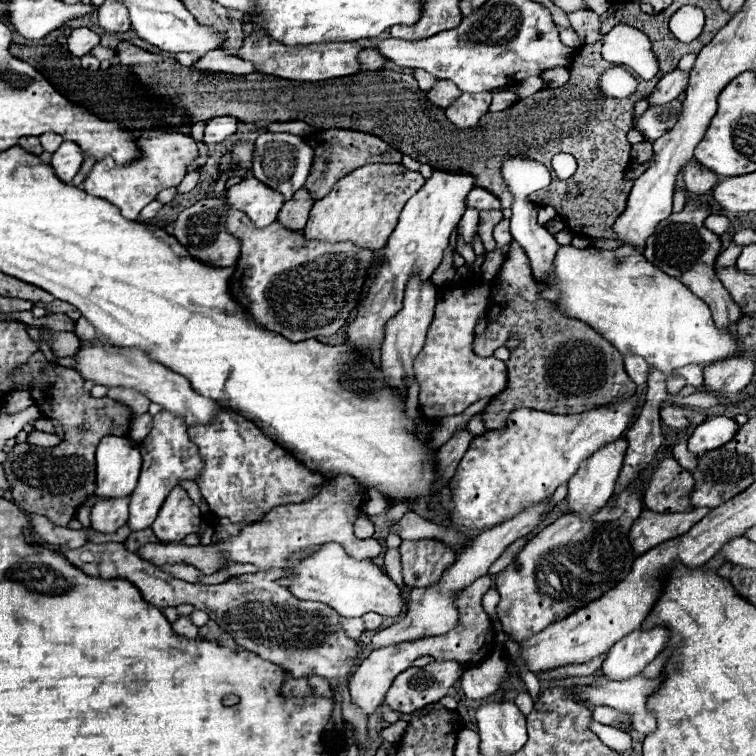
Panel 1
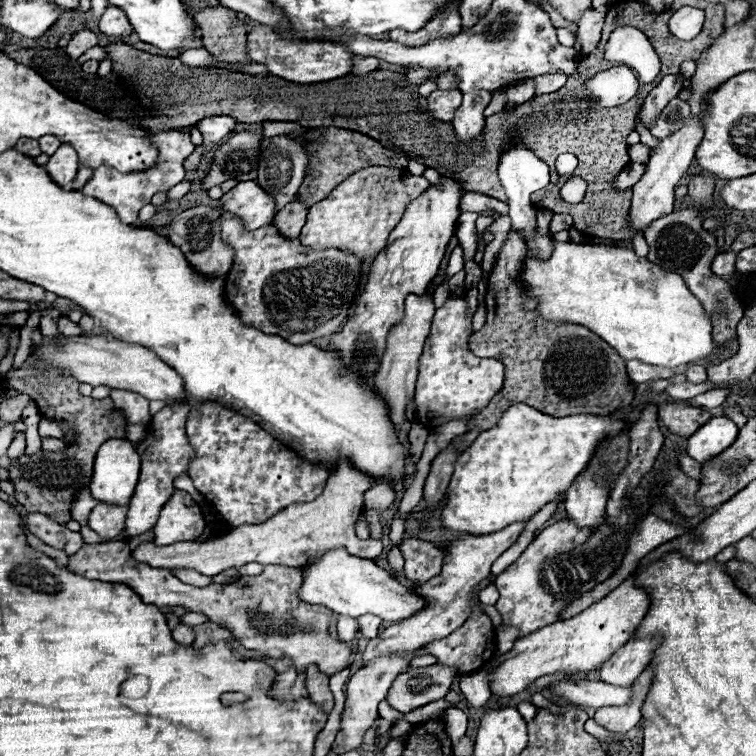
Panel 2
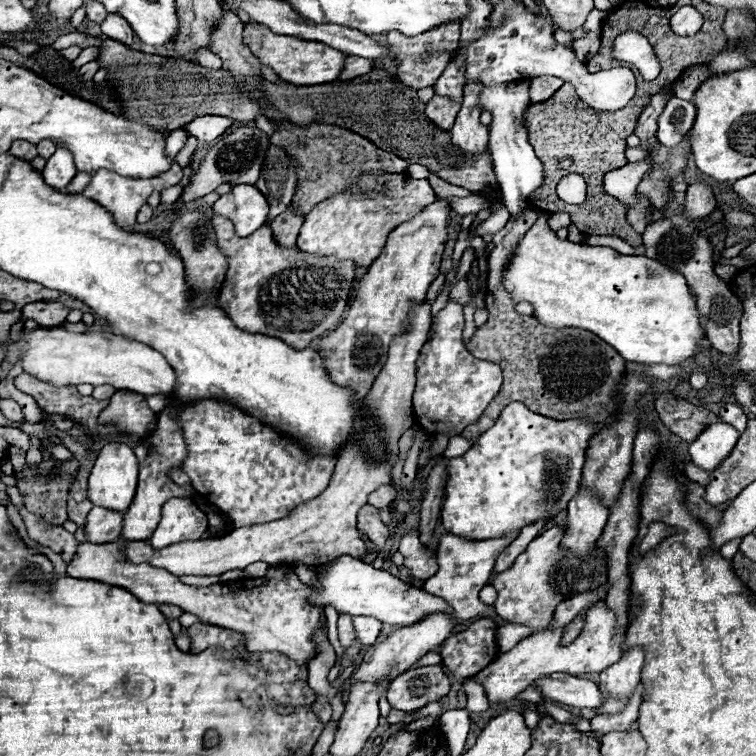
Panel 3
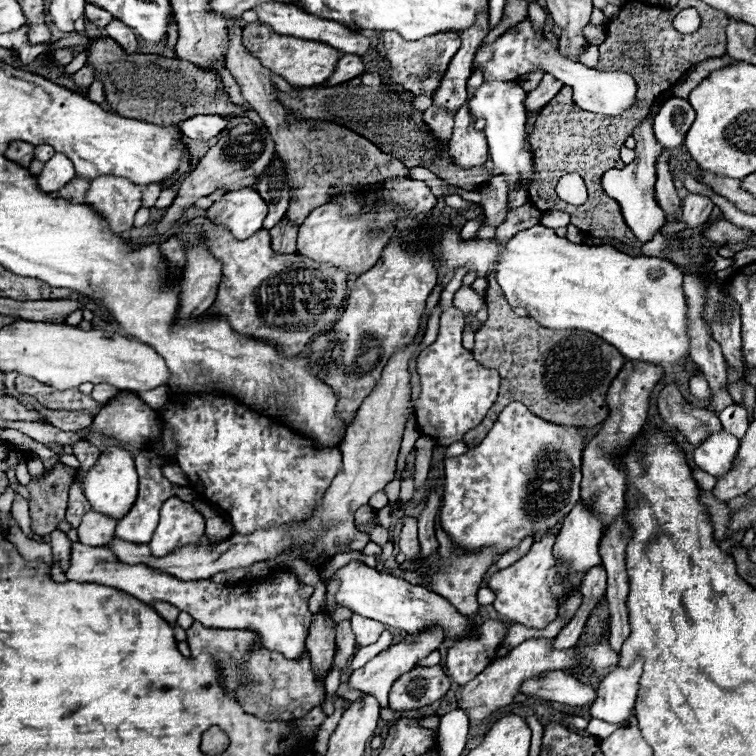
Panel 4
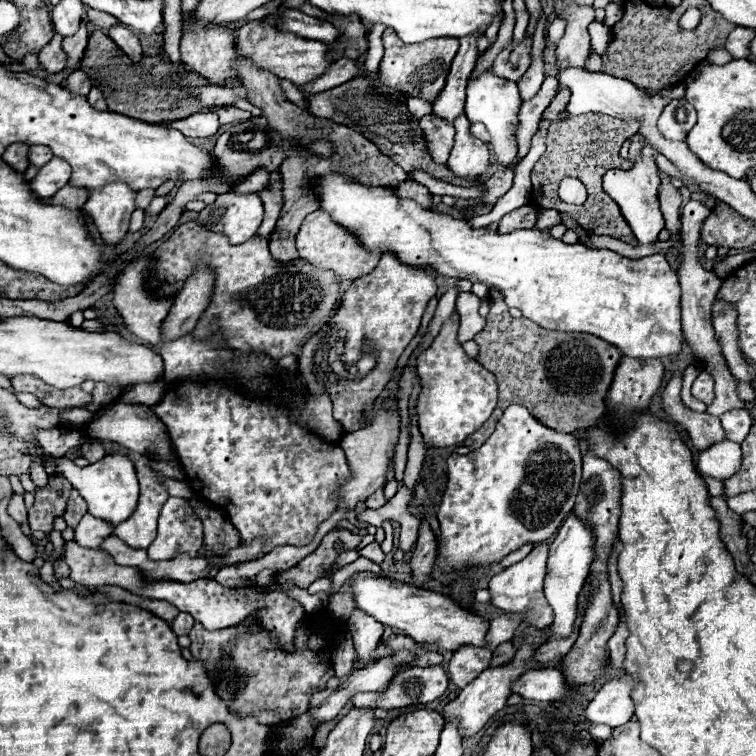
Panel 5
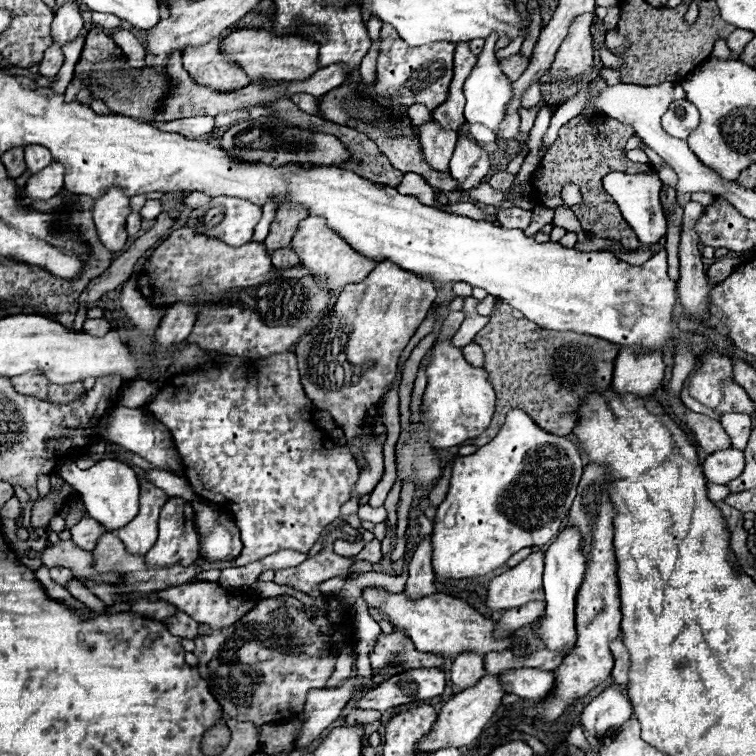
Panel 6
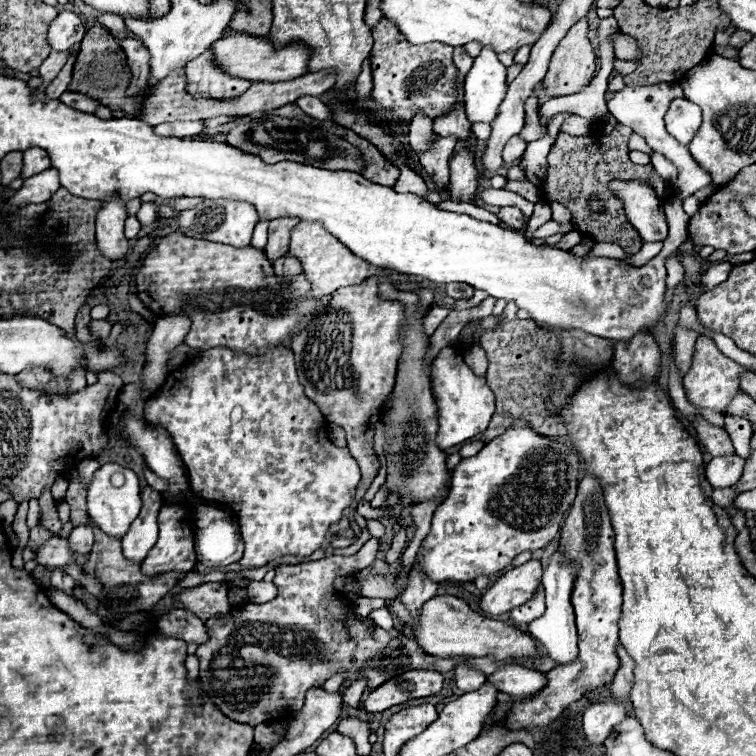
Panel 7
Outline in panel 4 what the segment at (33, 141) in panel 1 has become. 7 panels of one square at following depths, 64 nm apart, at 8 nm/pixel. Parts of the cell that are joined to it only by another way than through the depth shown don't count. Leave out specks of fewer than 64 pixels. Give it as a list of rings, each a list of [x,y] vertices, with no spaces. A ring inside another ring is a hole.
[[[16,140],[8,146],[6,154],[4,154],[8,160],[16,162],[16,164],[22,164],[24,168],[30,166],[30,162],[34,160],[34,146],[28,144],[28,142],[22,142],[22,140]]]

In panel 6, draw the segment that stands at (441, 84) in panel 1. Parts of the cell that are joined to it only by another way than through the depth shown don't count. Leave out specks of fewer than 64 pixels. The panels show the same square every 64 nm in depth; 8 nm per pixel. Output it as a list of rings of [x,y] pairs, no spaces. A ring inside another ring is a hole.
[[[434,120],[424,122],[420,128],[420,142],[422,142],[424,158],[436,170],[448,172],[448,162],[452,158],[456,140],[458,140],[458,134],[454,130],[446,130]]]

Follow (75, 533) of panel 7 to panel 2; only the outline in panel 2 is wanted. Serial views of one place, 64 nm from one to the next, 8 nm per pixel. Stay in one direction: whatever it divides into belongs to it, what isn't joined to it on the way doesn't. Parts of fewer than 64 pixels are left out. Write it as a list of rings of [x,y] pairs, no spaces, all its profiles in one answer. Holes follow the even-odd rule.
[[[100,502],[92,510],[88,526],[94,532],[98,532],[100,538],[112,540],[112,538],[116,538],[124,530],[126,512],[128,512],[128,506],[116,506],[116,504],[104,504],[104,502]]]

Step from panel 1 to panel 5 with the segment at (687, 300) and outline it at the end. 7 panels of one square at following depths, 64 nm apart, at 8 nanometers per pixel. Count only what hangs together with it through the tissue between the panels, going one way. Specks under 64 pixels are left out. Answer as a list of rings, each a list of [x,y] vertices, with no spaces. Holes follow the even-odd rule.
[[[328,174],[316,182],[320,194],[320,208],[344,224],[368,250],[394,252],[408,266],[424,266],[446,278],[468,278],[472,282],[484,282],[488,288],[496,288],[504,294],[506,304],[522,310],[524,318],[536,322],[546,330],[558,332],[588,332],[594,334],[630,358],[670,358],[678,356],[684,348],[684,334],[680,326],[680,280],[664,254],[644,256],[638,260],[620,256],[606,248],[586,248],[582,244],[564,244],[552,238],[548,230],[514,230],[512,234],[486,232],[486,228],[470,228],[468,220],[450,218],[446,214],[424,210],[414,200],[402,200],[394,196],[386,186],[362,186],[346,176]]]

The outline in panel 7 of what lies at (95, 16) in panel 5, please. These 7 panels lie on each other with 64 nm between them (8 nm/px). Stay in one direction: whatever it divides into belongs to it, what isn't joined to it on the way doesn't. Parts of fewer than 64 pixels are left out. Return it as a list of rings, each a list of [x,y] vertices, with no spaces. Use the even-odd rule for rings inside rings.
[[[100,14],[96,18],[104,28],[108,28],[110,32],[122,32],[126,26],[124,26],[124,18],[118,18],[116,14]]]

